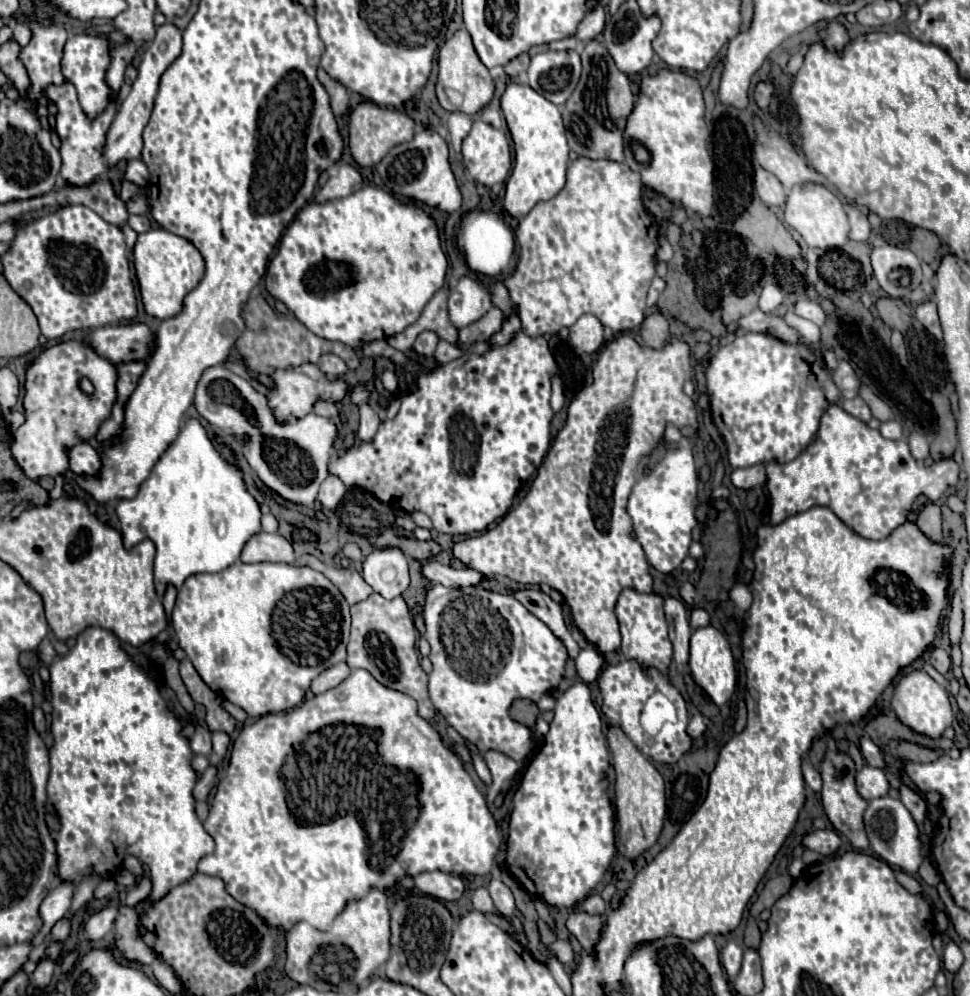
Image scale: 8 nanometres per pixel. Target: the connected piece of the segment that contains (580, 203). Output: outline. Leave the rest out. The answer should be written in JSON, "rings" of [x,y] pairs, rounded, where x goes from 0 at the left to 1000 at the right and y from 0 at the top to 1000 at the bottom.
{"rings":[[[596,159],[588,163],[584,187],[567,201],[555,203],[532,229],[536,247],[534,267],[522,287],[532,305],[538,329],[546,337],[571,335],[581,327],[590,327],[600,315],[612,315],[633,333],[645,333],[662,325],[666,311],[666,295],[674,273],[674,257],[678,243],[678,225],[672,231],[672,217],[662,205],[662,183],[645,165],[639,163],[608,163]]]}

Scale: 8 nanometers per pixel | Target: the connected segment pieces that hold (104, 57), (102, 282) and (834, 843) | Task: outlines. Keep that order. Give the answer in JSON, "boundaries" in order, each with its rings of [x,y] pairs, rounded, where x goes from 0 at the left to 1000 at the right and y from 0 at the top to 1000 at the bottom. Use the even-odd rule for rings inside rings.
{"boundaries":[[[[80,34],[72,36],[68,46],[66,46],[66,56],[64,56],[64,74],[66,78],[76,84],[80,92],[82,106],[91,118],[103,116],[111,104],[118,100],[118,92],[109,84],[109,70],[113,66],[113,42],[107,36],[97,36],[97,34]]],[[[66,207],[21,229],[10,251],[2,257],[2,267],[4,279],[14,289],[14,293],[21,295],[23,301],[35,311],[41,333],[47,339],[64,339],[68,333],[76,331],[134,325],[142,315],[128,235],[89,207]]],[[[852,831],[852,833],[841,833],[841,835],[833,837],[827,843],[827,847],[829,847],[829,851],[845,855],[847,859],[860,859],[868,851],[870,845],[862,833]]]]}

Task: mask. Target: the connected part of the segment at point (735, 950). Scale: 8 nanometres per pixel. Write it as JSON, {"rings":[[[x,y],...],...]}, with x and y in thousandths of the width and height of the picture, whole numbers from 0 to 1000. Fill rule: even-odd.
{"rings":[[[751,946],[748,952],[744,954],[744,968],[748,972],[751,982],[757,984],[763,976],[763,968],[765,968],[765,950],[761,950],[759,946]]]}

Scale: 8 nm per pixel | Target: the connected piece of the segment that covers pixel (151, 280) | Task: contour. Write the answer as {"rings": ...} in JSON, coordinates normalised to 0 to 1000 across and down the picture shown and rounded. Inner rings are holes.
{"rings":[[[161,229],[142,235],[138,247],[138,269],[151,313],[159,319],[171,321],[188,311],[190,297],[204,287],[206,279],[210,277],[210,259],[196,241],[181,237],[169,229]]]}

